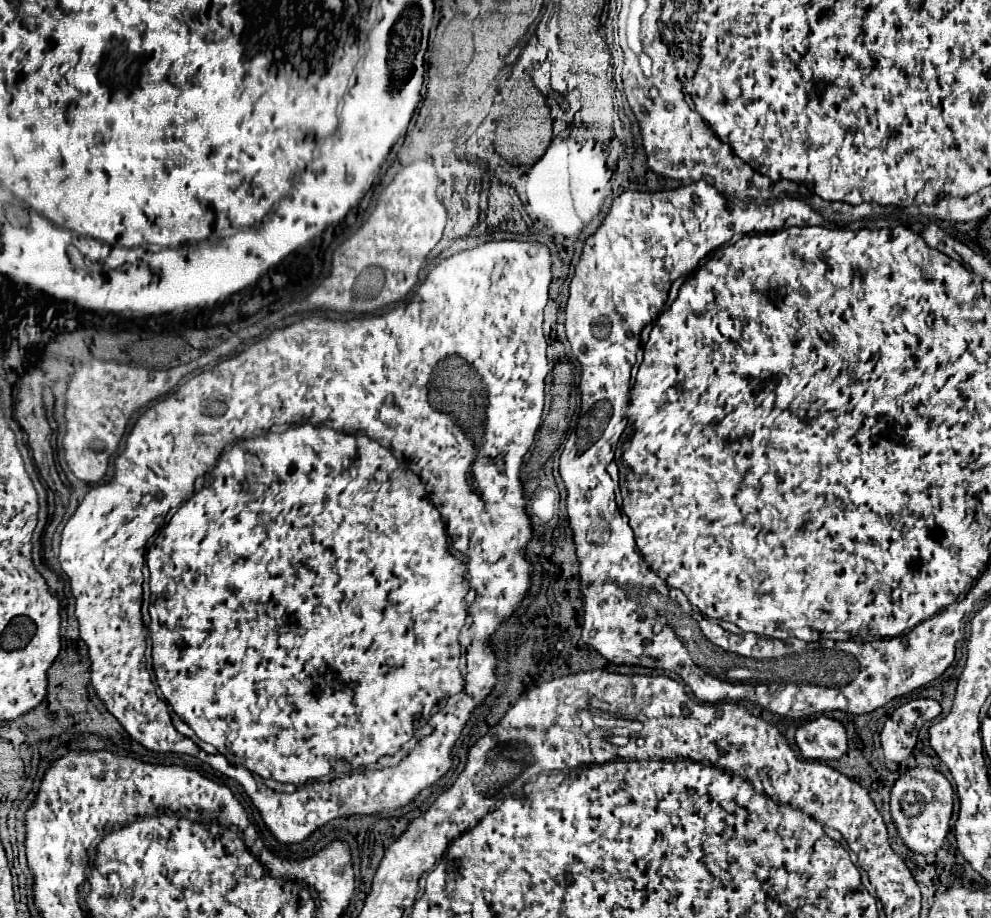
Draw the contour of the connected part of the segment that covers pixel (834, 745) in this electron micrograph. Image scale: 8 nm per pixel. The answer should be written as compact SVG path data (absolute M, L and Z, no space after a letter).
M819 716L799 726L795 740L801 756L807 760L837 760L847 752L845 726L827 716Z

